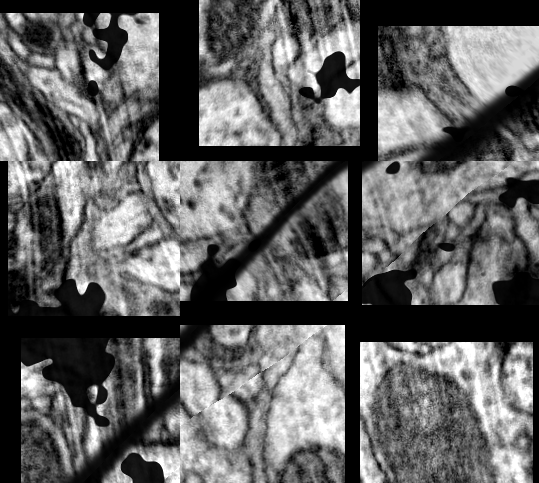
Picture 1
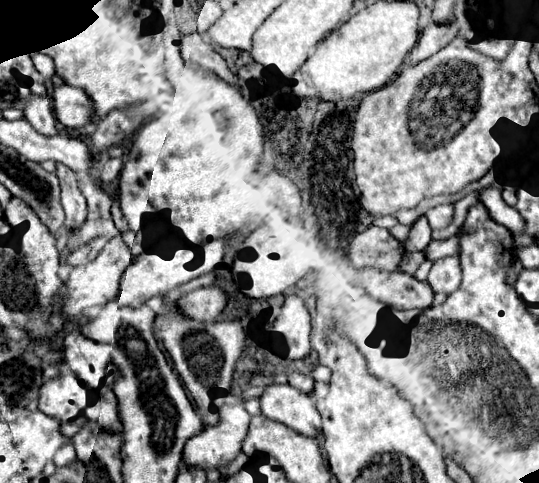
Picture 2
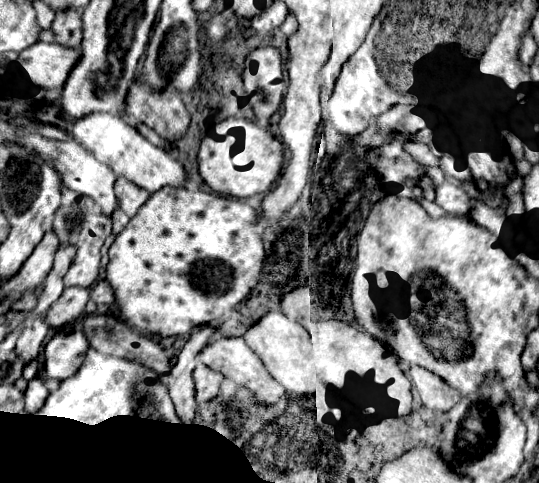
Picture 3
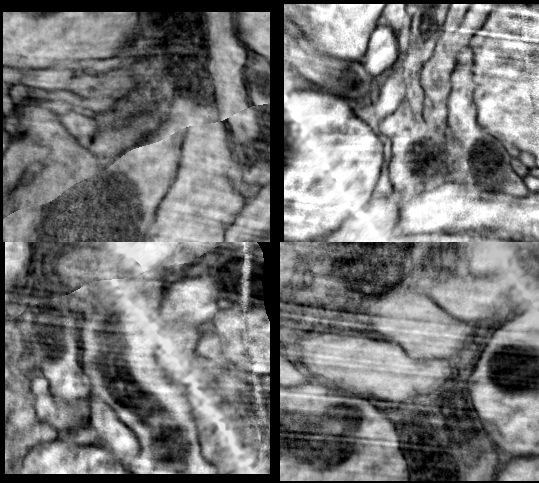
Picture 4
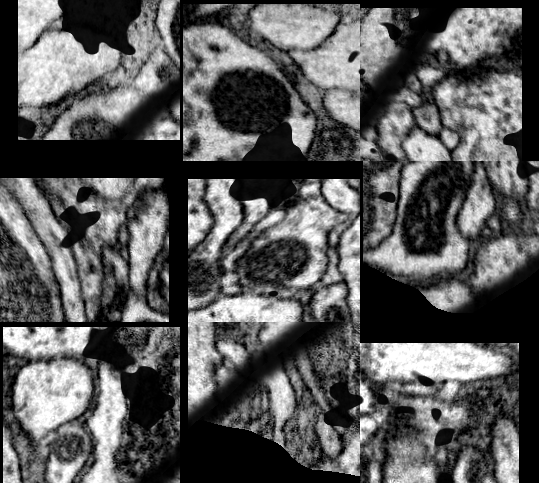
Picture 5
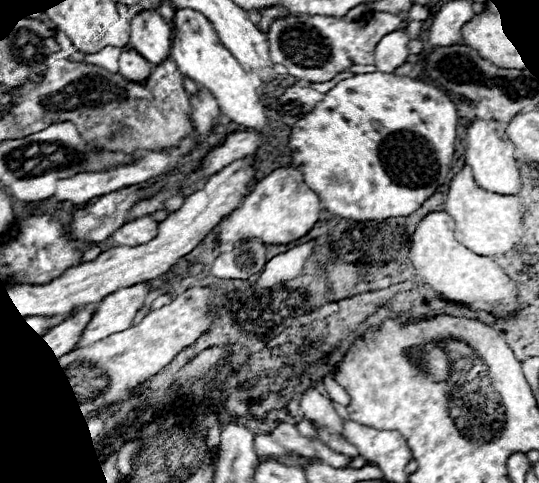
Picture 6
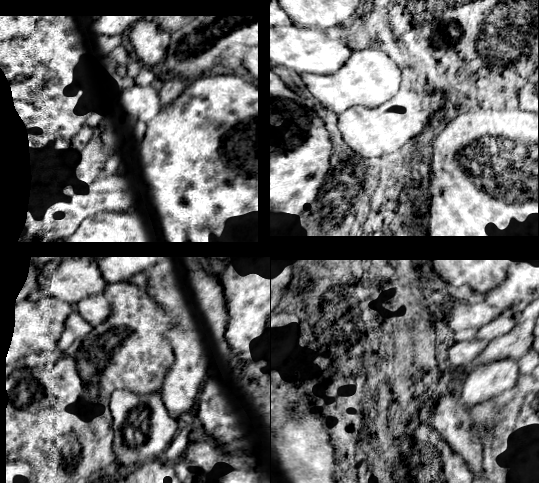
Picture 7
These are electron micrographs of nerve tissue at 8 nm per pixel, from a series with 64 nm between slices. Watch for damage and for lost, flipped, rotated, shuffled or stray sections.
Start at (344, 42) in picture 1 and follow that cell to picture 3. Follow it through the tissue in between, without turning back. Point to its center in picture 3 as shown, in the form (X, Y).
(233, 357)

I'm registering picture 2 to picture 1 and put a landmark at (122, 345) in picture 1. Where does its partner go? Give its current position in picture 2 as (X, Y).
(133, 340)

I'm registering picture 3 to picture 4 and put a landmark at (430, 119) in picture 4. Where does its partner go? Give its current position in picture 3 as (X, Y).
(47, 261)

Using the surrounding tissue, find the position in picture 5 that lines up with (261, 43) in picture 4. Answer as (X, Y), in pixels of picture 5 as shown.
(72, 407)

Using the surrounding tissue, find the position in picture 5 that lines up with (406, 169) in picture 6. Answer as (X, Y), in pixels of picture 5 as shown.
(260, 109)

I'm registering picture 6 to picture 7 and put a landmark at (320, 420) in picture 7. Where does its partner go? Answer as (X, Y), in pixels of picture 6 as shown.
(184, 330)

